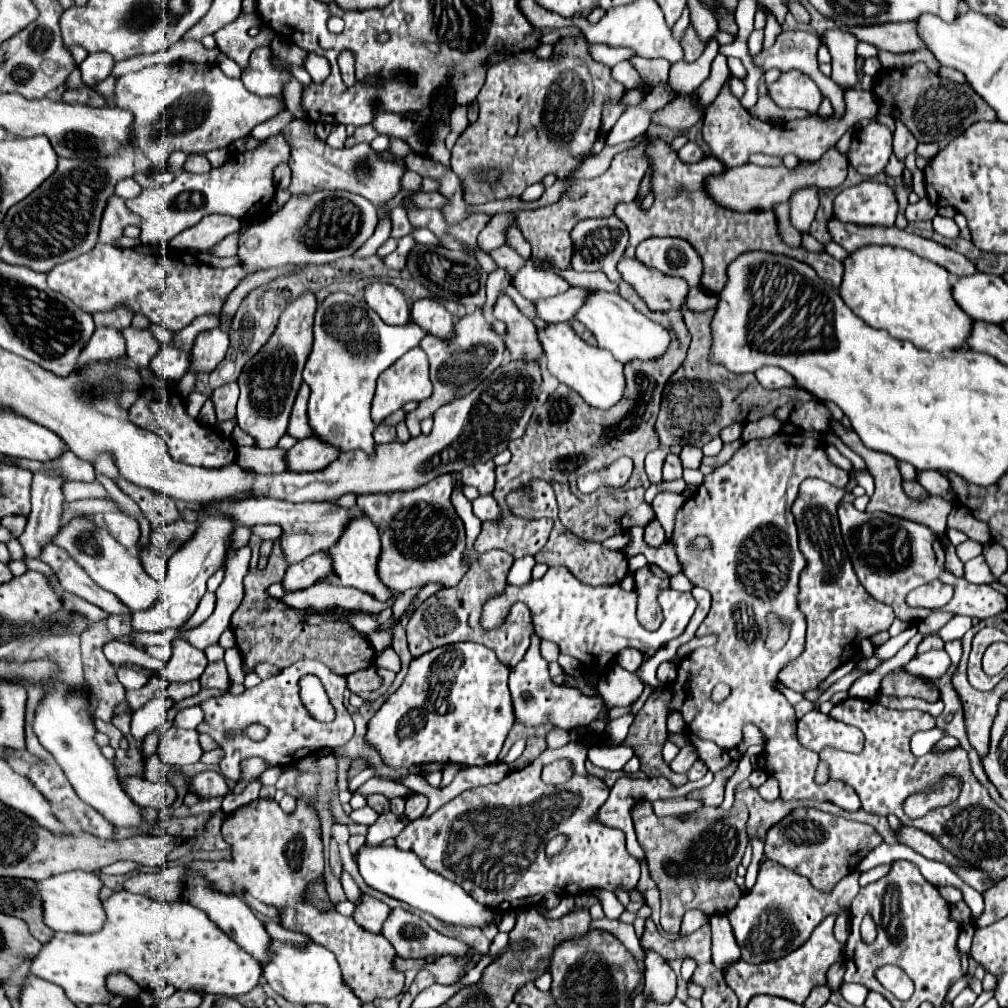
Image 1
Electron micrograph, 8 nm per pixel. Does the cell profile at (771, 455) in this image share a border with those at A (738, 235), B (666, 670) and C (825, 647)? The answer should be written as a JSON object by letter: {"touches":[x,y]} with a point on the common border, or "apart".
{"A":"apart","B":{"touches":[675,674]},"C":{"touches":[804,567]}}

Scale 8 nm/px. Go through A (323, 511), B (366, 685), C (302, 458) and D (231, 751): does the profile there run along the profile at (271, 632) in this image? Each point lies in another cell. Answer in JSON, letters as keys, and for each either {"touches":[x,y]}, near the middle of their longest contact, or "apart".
{"A":{"touches":[283,551]},"B":{"touches":[360,669]},"C":"apart","D":{"touches":[320,662]}}

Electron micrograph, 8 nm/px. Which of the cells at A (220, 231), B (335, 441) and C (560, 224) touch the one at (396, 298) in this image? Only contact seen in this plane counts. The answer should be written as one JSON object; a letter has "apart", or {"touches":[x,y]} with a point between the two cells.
{"A":"apart","B":{"touches":[381,317]},"C":"apart"}

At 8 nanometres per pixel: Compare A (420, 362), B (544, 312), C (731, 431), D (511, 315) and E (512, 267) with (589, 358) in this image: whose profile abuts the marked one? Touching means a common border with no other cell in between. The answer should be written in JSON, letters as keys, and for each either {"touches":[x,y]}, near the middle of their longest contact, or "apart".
{"A":"apart","B":{"touches":[561,321]},"C":"apart","D":{"touches":[541,343]},"E":"apart"}

